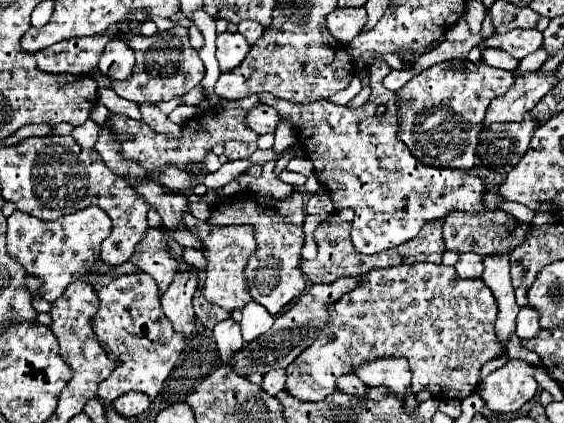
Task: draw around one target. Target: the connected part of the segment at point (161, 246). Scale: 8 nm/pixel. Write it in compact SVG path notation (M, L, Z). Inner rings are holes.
M149 228L145 240L141 240L141 244L135 248L131 262L157 282L159 294L163 294L169 288L177 272L177 262L169 256L163 232L159 228Z

